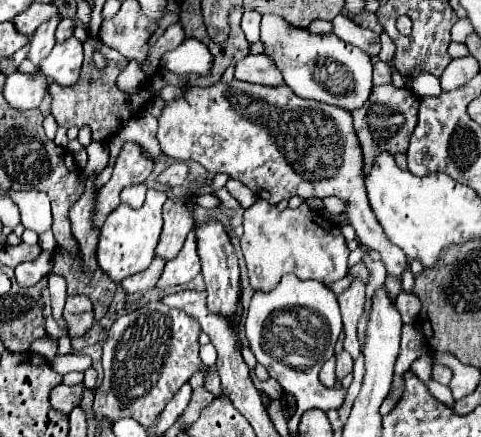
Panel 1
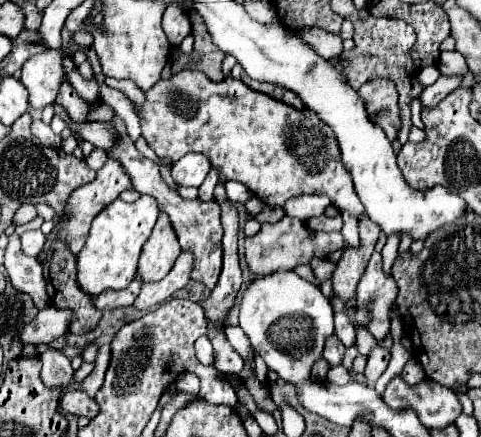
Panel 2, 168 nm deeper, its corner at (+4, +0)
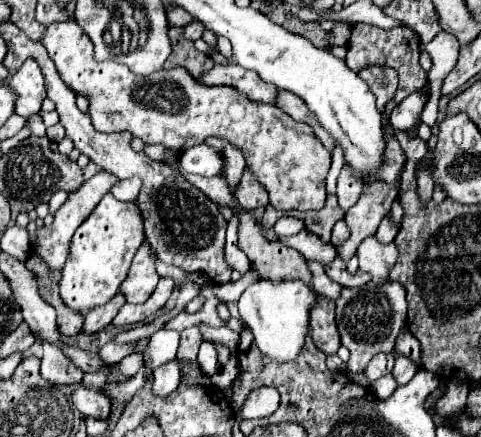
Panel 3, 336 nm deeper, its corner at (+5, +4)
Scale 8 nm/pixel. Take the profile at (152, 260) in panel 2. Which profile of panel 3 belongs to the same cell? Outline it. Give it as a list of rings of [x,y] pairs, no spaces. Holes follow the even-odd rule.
[[[144,243],[132,261],[128,277],[120,285],[120,293],[126,297],[128,303],[134,303],[134,305],[144,303],[156,289],[160,275],[156,273],[154,259],[150,257],[150,253],[152,253],[150,245]]]

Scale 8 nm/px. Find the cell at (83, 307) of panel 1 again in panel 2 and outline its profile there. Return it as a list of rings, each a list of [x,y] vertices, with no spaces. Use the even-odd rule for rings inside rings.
[[[47,305],[39,315],[23,329],[21,341],[23,345],[31,343],[51,343],[57,337],[69,333],[69,325],[73,321],[73,309],[59,309],[55,305]]]

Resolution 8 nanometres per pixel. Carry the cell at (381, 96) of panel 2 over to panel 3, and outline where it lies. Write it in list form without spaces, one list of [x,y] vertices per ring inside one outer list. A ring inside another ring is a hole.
[[[366,65],[360,73],[360,79],[364,79],[370,87],[370,91],[376,95],[378,109],[384,111],[386,103],[394,97],[398,88],[398,74],[390,67],[380,67],[380,65]]]

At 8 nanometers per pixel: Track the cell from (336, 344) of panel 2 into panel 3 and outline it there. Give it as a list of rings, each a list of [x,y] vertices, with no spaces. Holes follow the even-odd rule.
[[[316,293],[316,303],[310,309],[310,335],[314,345],[332,355],[340,347],[340,335],[334,323],[334,301]]]

